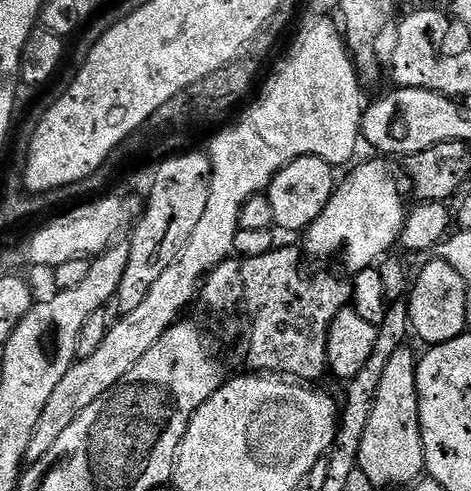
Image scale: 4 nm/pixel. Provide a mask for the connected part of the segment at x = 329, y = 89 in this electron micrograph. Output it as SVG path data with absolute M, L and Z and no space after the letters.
M320 17L305 31L298 32L280 64L273 69L272 76L263 80L260 96L245 109L236 127L218 132L212 144L206 147L212 162L212 180L210 201L206 201L202 221L198 221L190 241L186 241L186 249L174 257L170 269L150 285L146 301L142 301L138 309L123 312L119 316L121 319L109 326L102 345L98 345L90 357L77 359L66 377L58 381L58 389L50 393L50 401L46 401L46 409L42 409L42 417L38 417L38 425L30 437L26 456L29 464L46 457L54 441L62 437L62 429L66 429L82 409L94 405L102 393L118 385L118 381L150 353L158 337L165 335L183 316L180 314L195 295L197 298L198 288L208 272L233 254L232 242L240 225L240 211L250 197L267 192L272 178L298 157L322 157L333 165L351 164L357 158L356 142L359 144L362 139L360 122L366 98L360 92L362 79L345 36L332 21Z

